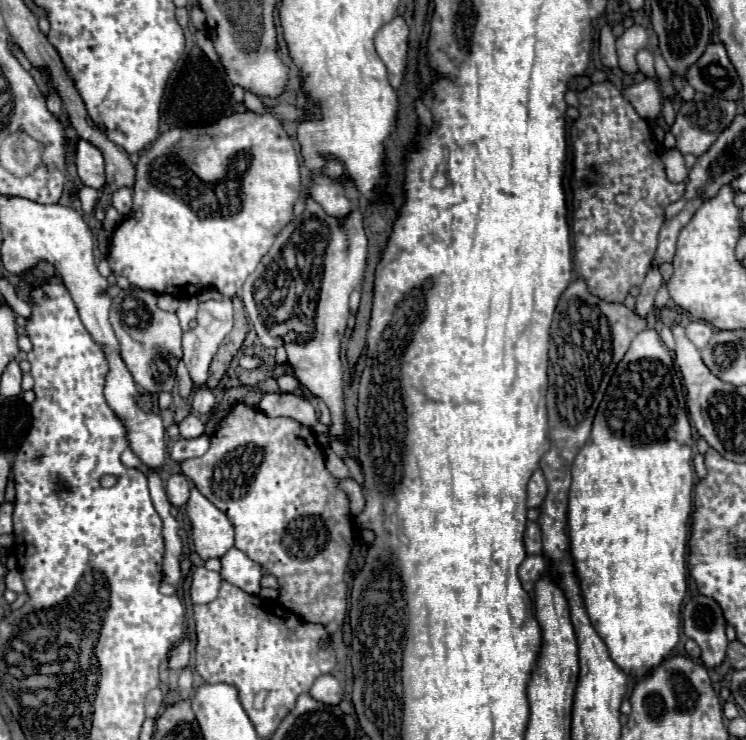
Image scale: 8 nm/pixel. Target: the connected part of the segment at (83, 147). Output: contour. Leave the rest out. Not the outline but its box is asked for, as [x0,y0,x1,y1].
[76,140,106,190]

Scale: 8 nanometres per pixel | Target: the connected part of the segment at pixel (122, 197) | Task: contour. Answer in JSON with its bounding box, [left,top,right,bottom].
[112,188,132,216]

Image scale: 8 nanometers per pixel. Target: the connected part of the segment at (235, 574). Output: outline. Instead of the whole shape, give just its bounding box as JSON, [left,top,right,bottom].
[220,548,262,594]

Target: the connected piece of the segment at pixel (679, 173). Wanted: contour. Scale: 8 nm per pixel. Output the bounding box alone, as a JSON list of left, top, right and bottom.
[662,148,688,182]

